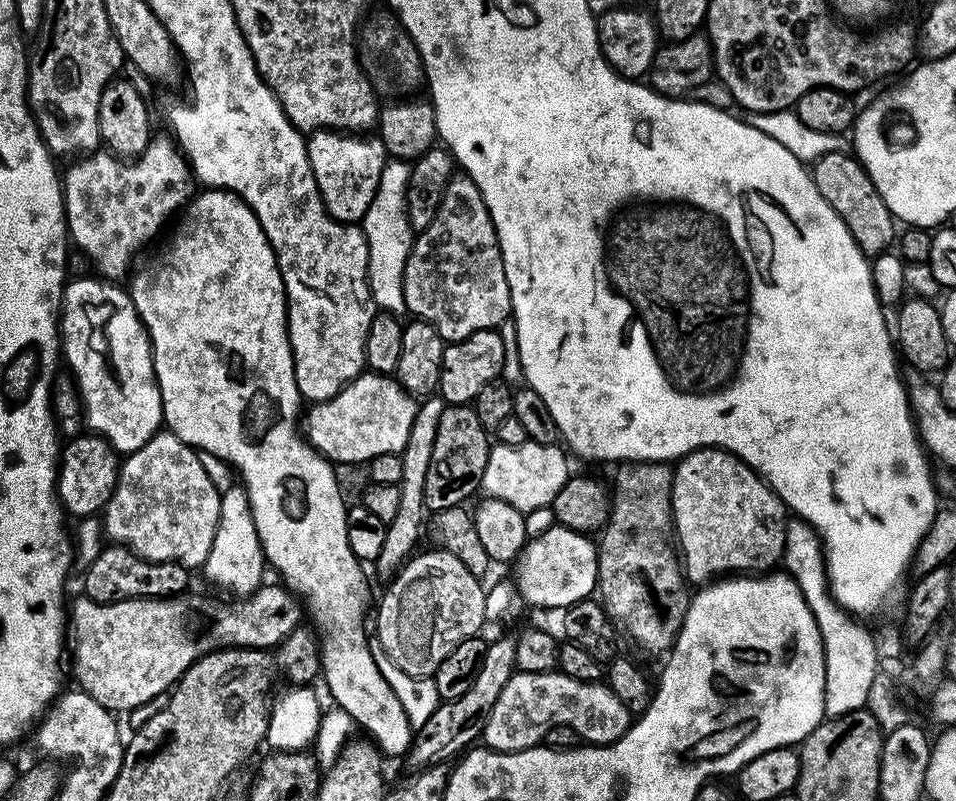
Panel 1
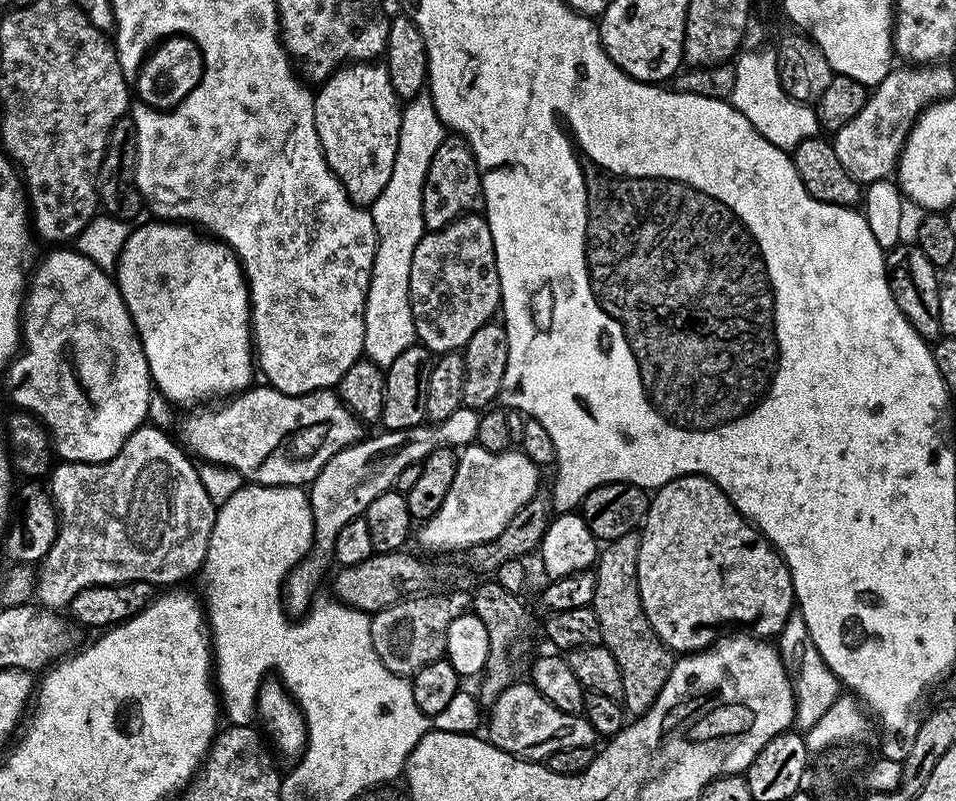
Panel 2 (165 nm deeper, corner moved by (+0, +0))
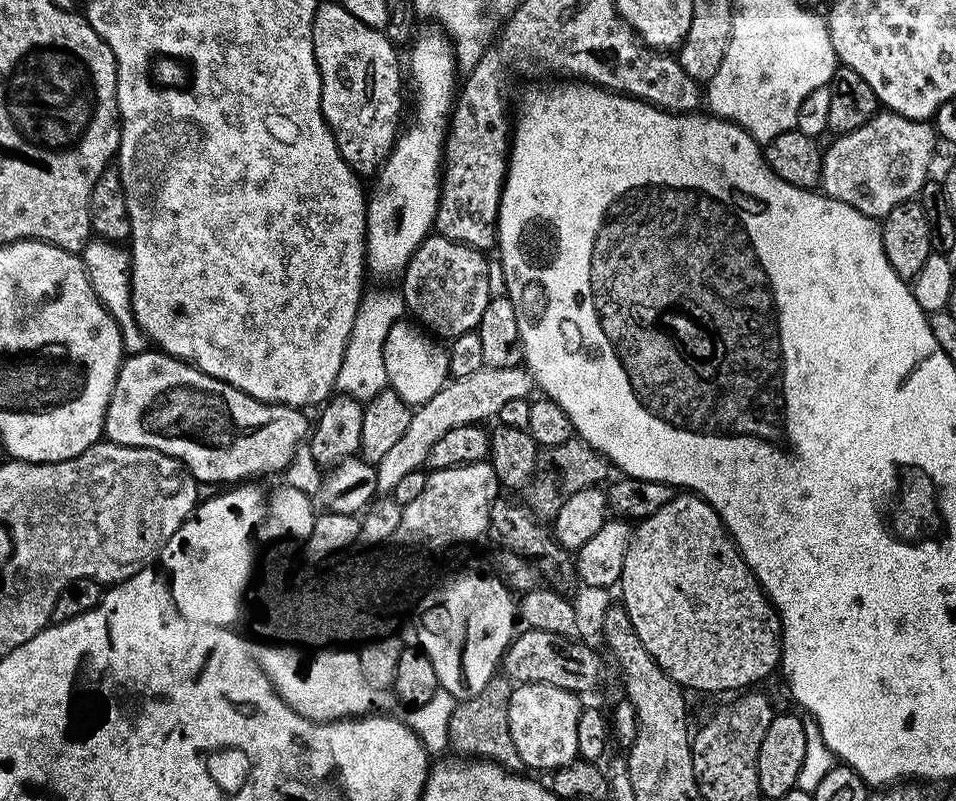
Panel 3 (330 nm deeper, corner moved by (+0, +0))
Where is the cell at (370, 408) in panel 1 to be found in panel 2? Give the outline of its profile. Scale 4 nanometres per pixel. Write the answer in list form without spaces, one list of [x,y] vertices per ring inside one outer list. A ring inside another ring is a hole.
[[[271,386],[256,387],[215,406],[193,407],[189,411],[192,413],[180,420],[179,439],[183,447],[193,457],[201,456],[212,464],[233,468],[254,484],[308,486],[336,454],[361,439],[361,421],[335,391],[291,396]]]

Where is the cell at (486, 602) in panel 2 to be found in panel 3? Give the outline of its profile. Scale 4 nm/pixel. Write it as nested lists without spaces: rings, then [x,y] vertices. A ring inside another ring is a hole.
[[[497,674],[490,682],[486,682],[486,687],[479,694],[474,694],[474,698],[457,703],[454,714],[450,714],[450,730],[448,731],[448,743],[457,757],[487,760],[517,774],[525,771],[526,766],[518,754],[518,746],[514,746],[514,738],[510,738],[510,694],[513,687],[512,681],[507,676]]]

